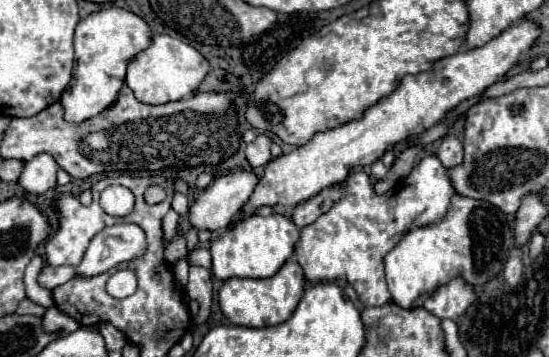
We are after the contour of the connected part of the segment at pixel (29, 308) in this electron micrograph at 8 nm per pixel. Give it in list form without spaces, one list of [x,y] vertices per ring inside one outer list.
[[[24,299],[24,301],[18,305],[18,309],[16,309],[16,313],[18,313],[18,315],[36,315],[36,317],[40,317],[44,311],[46,311],[44,307],[40,307],[40,305],[32,303],[30,299]]]

